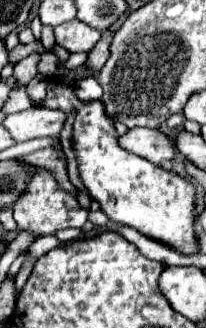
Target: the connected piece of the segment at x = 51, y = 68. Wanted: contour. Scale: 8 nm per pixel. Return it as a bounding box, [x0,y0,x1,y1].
[38,52,58,76]

